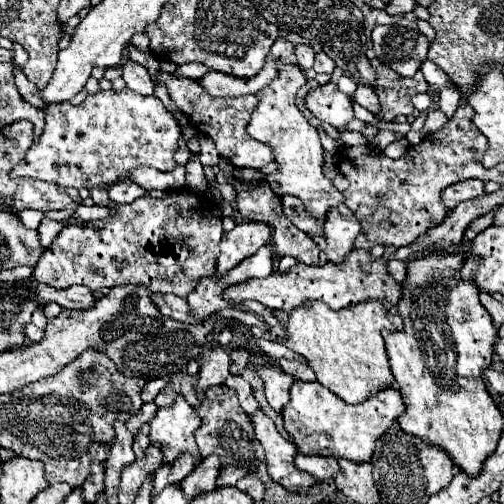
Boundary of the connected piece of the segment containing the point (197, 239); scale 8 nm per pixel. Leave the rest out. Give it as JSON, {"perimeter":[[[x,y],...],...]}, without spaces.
{"perimeter":[[[174,189],[164,199],[142,197],[128,205],[110,203],[108,207],[116,207],[118,213],[110,219],[92,221],[86,227],[66,227],[56,241],[44,251],[38,267],[34,269],[34,279],[38,283],[46,283],[50,287],[72,287],[72,285],[86,285],[92,291],[116,285],[146,285],[154,293],[174,293],[178,297],[186,297],[194,291],[194,283],[202,275],[212,275],[222,231],[222,213],[216,203],[210,203],[202,195],[192,195],[188,189]]]}

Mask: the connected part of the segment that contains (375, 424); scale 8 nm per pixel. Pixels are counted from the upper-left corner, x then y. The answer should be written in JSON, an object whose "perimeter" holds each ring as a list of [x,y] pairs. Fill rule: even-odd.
{"perimeter":[[[294,381],[290,389],[290,401],[282,409],[284,429],[290,439],[304,455],[318,453],[322,457],[350,459],[354,463],[368,463],[376,449],[376,441],[384,435],[398,415],[404,411],[404,401],[396,389],[380,391],[378,395],[366,399],[366,403],[348,405],[330,389],[320,383]]]}

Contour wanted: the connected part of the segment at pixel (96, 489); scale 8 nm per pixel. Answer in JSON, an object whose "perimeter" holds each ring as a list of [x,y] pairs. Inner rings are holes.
{"perimeter":[[[94,463],[90,477],[88,477],[86,483],[82,485],[82,493],[84,493],[82,497],[84,497],[84,501],[94,503],[96,495],[102,493],[102,491],[104,491],[104,467],[98,465],[98,463]]]}

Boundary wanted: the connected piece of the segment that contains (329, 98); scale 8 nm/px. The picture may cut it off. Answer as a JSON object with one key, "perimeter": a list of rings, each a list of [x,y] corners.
{"perimeter":[[[334,81],[316,87],[306,97],[306,107],[322,121],[336,129],[344,129],[354,119],[354,109],[350,99],[336,87]]]}

